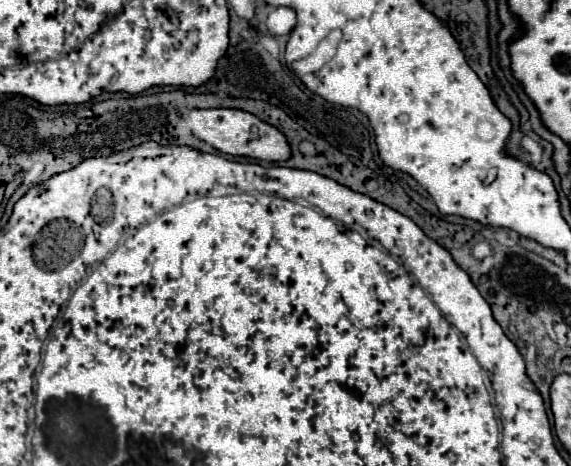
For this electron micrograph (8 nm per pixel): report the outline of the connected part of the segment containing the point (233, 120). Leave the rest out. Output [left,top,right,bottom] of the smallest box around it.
[183,108,291,162]

